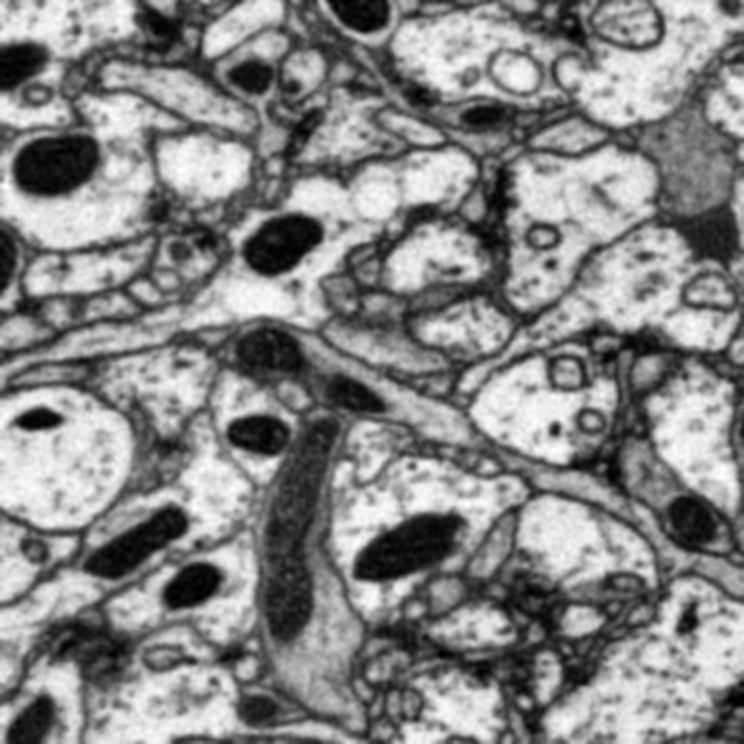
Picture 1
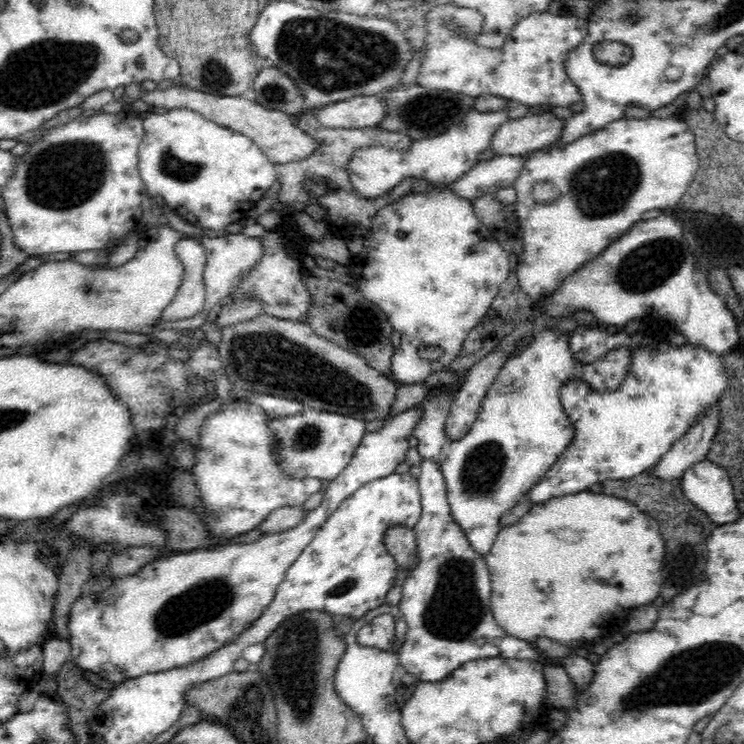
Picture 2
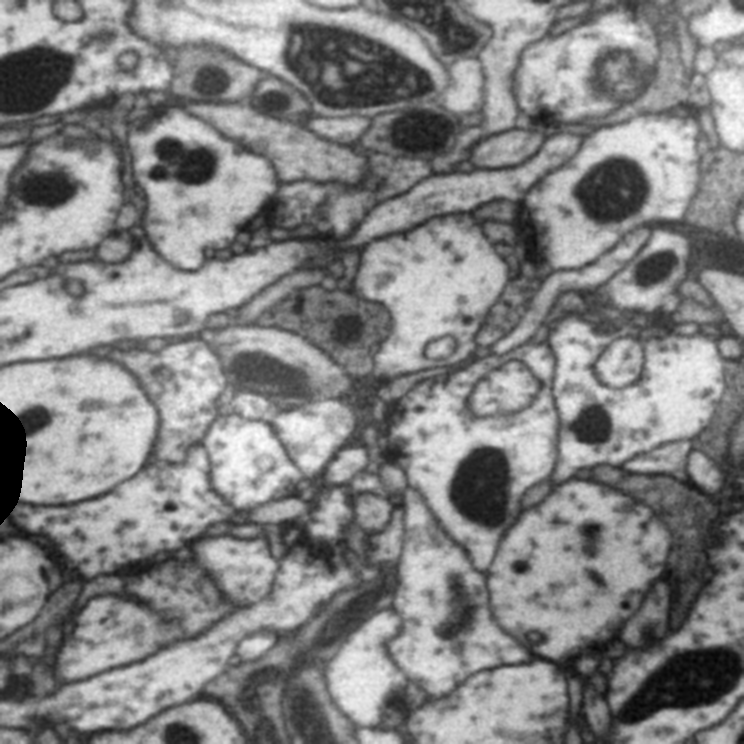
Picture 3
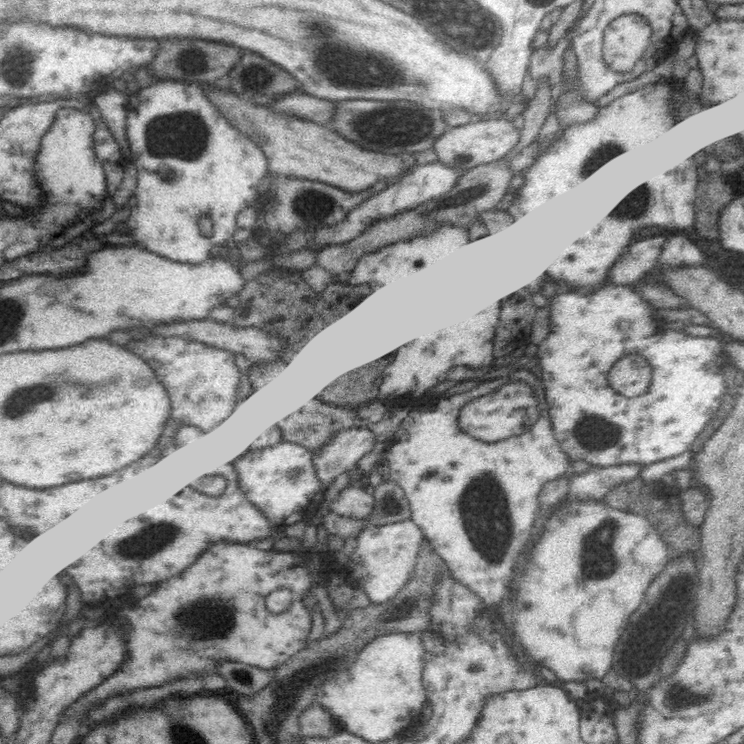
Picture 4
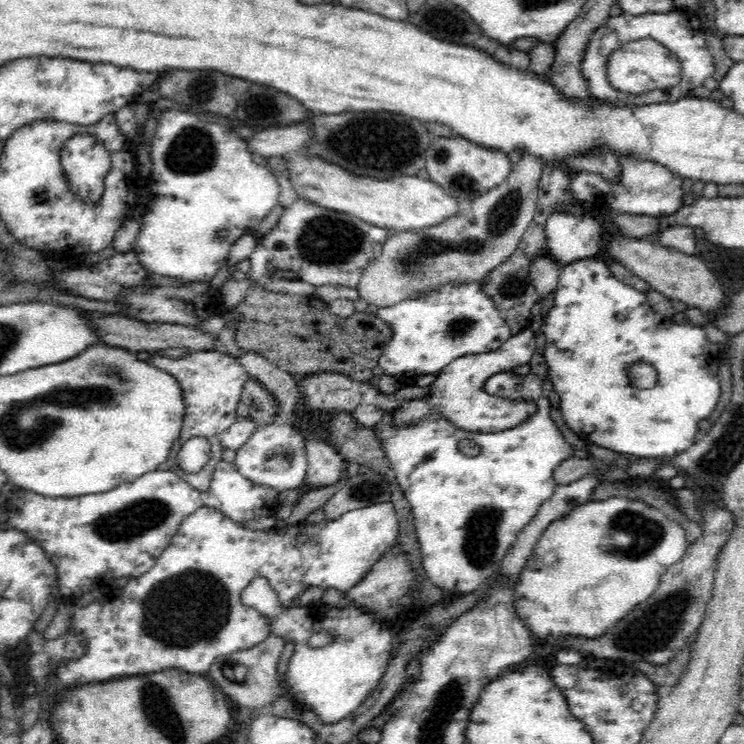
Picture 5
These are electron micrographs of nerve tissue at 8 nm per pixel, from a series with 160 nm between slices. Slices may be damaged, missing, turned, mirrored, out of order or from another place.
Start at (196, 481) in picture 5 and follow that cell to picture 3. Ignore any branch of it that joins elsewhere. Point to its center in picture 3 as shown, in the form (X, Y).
(184, 380)

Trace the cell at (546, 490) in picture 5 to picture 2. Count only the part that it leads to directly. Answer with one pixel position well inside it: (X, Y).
(519, 432)

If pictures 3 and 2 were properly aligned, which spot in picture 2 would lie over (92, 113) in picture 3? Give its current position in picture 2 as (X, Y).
(108, 111)

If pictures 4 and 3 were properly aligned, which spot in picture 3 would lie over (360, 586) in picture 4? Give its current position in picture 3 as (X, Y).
(346, 567)

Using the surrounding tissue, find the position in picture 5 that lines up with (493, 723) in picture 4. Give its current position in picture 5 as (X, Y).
(462, 696)

